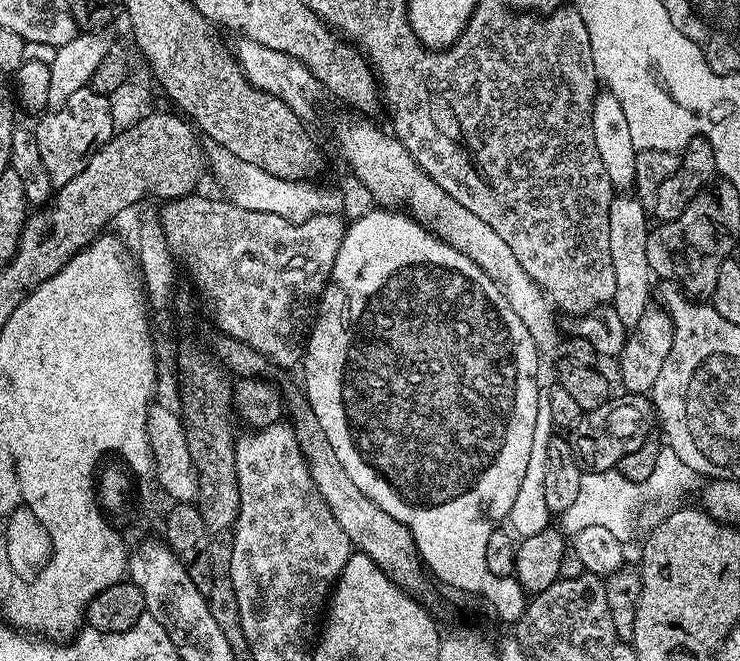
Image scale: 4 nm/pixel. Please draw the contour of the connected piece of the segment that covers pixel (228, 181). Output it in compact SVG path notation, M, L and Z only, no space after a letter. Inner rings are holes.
M213 147L213 152L208 156L208 164L216 175L218 183L224 187L223 195L237 204L239 208L249 208L278 214L287 221L300 223L316 216L318 213L330 213L339 215L342 208L342 198L334 190L328 188L324 191L312 185L308 180L294 179L291 177L278 177L262 170L261 167L251 165L250 162L242 162L241 159L230 154L229 150Z

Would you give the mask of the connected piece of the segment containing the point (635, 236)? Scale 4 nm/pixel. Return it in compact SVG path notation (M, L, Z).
M632 194L613 195L610 202L610 258L614 258L614 286L616 287L616 293L610 306L618 314L618 318L622 318L625 322L634 322L638 318L642 318L642 314L650 307L651 300L648 299L652 296L654 273L646 258L646 242L650 231L649 213L646 208L646 213L644 213L643 206L639 204L641 201L635 195L633 195L634 197L628 195Z

